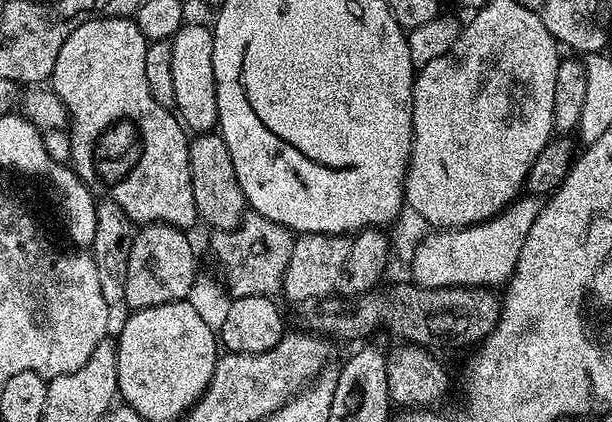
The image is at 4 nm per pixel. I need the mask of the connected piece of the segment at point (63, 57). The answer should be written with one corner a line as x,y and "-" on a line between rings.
105,16
85,22
65,38
65,46
61,46
57,54
57,66
53,66
49,87
67,107
71,132
70,167
92,193
117,202
117,206
121,206
136,225
172,224
175,228
187,230
197,220
189,170
189,132
178,115
161,106
149,90
149,81
145,78
148,43
134,19

